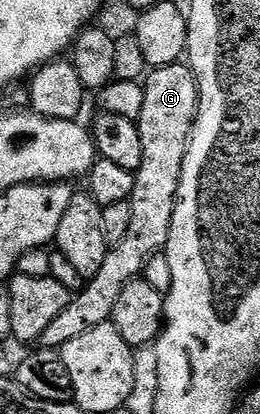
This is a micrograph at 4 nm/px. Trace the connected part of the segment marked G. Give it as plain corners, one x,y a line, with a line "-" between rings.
187,63
171,64
165,68
153,68
143,81
146,102
142,102
142,114
138,121
142,138
142,166
137,170
134,194
131,198
130,230
126,238
106,254
102,270
91,277
78,295
46,326
38,341
39,347
59,350
66,342
74,342
78,334
94,330
94,326
109,323
112,311
126,286
143,273
152,256
159,256
168,245
170,222
176,205
178,186
182,178
182,162
186,158
188,139
196,113
200,111
200,87

